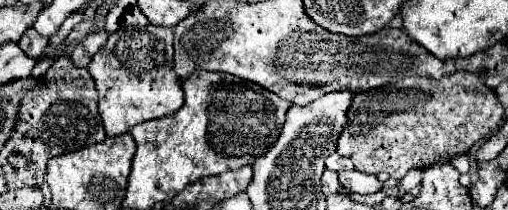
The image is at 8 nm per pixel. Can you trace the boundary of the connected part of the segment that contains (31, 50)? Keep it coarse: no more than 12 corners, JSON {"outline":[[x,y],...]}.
{"outline":[[35,28],[19,42],[27,56],[39,60],[47,52],[49,38]]}

